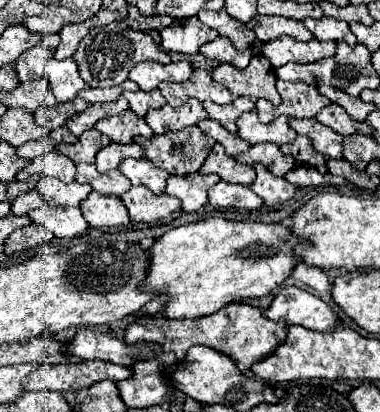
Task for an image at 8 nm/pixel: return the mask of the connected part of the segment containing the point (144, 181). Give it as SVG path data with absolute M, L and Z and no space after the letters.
M128 158L120 164L118 168L124 176L130 178L130 182L134 186L146 186L150 188L152 192L156 194L162 194L164 192L164 186L166 186L166 178L168 178L168 172L154 166L150 160L146 158L140 158L140 160L134 160L134 158Z

